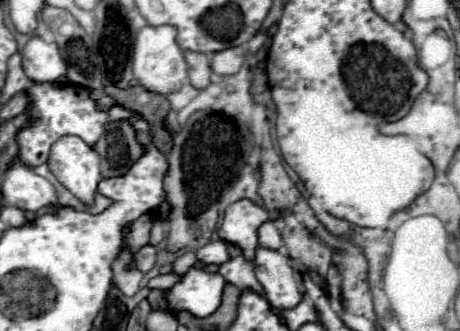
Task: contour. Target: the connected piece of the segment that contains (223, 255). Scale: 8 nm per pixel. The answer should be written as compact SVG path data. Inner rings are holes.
M214 240L214 242L204 244L202 248L198 248L196 256L198 256L198 260L202 260L204 264L218 264L218 266L230 260L228 246L226 246L226 242L222 242L222 240Z

